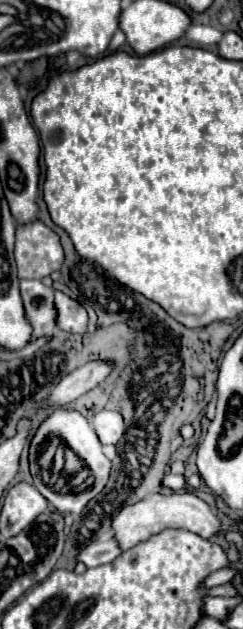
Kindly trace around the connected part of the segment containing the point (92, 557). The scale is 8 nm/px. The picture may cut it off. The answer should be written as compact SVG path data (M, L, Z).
M108 540L108 542L90 542L88 546L84 546L82 550L78 550L76 554L76 562L84 562L86 566L100 566L100 564L108 564L112 562L114 558L118 558L120 554L120 548L116 548L116 542L114 540Z

